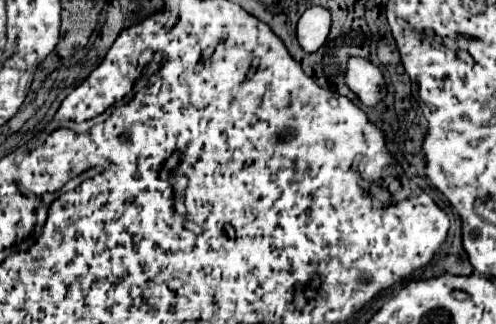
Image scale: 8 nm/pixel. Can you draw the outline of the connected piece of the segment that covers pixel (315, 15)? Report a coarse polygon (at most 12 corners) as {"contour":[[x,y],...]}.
{"contour":[[309,7],[297,23],[297,41],[313,53],[331,31],[331,13]]}

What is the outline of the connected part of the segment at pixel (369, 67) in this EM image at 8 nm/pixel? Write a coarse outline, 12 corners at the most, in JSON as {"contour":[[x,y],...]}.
{"contour":[[351,57],[345,81],[369,107],[387,95],[381,69]]}

